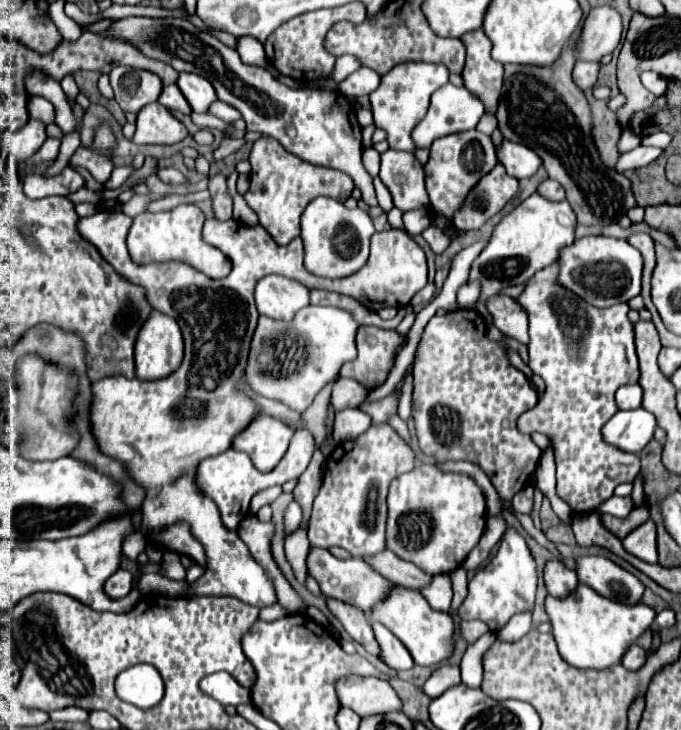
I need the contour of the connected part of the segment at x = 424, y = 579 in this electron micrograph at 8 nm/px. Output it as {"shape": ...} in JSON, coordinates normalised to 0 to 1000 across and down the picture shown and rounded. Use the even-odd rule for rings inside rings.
{"shape":[[[565,753],[565,756],[559,756],[559,762],[548,762],[548,767],[539,767],[539,770],[548,773],[548,778],[554,778],[559,786],[565,786],[568,795],[577,795],[577,800],[592,803],[592,805],[618,808],[618,805],[630,803],[636,795],[633,786],[621,784],[609,773],[589,767],[574,753]]]}

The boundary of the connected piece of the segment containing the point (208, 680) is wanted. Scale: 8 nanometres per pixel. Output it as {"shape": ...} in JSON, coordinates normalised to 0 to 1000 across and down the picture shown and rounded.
{"shape":[[[333,921],[307,923],[307,926],[301,926],[295,932],[292,940],[295,940],[295,945],[301,951],[313,953],[327,967],[333,967],[333,964],[351,967],[351,964],[363,964],[366,962],[366,945],[351,940]]]}

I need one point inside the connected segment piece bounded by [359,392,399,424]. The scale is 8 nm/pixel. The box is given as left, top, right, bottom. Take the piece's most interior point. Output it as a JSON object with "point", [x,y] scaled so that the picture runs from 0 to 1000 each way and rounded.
{"point":[557,563]}

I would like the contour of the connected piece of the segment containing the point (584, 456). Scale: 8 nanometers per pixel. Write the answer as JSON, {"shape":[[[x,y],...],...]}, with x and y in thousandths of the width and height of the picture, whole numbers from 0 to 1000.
{"shape":[[[812,359],[806,367],[797,367],[791,373],[791,378],[783,378],[780,384],[774,384],[771,386],[771,397],[759,408],[759,414],[765,416],[768,425],[774,425],[774,433],[777,433],[777,463],[780,463],[777,466],[777,504],[783,507],[783,512],[791,512],[800,521],[800,526],[803,526],[803,532],[800,532],[797,542],[791,545],[789,556],[780,559],[777,564],[765,567],[765,573],[762,573],[762,589],[771,592],[771,595],[780,595],[780,592],[789,589],[789,592],[797,592],[797,595],[803,595],[803,597],[812,600],[812,608],[815,608],[815,636],[818,636],[818,679],[824,685],[830,685],[841,696],[841,701],[868,701],[885,685],[897,682],[900,679],[900,671],[909,663],[930,660],[932,652],[935,652],[935,647],[938,647],[938,625],[935,622],[915,619],[915,616],[891,608],[885,603],[885,595],[883,595],[883,586],[888,584],[888,578],[909,562],[906,553],[903,553],[903,537],[906,537],[906,532],[915,529],[915,526],[930,526],[930,523],[938,521],[938,501],[935,501],[935,485],[932,485],[932,455],[930,455],[930,444],[921,436],[924,419],[921,416],[903,416],[897,422],[874,422],[874,419],[862,416],[856,408],[844,405],[844,400],[838,400],[838,397],[833,397],[833,395],[827,395],[821,389],[821,362],[818,359]]]}

